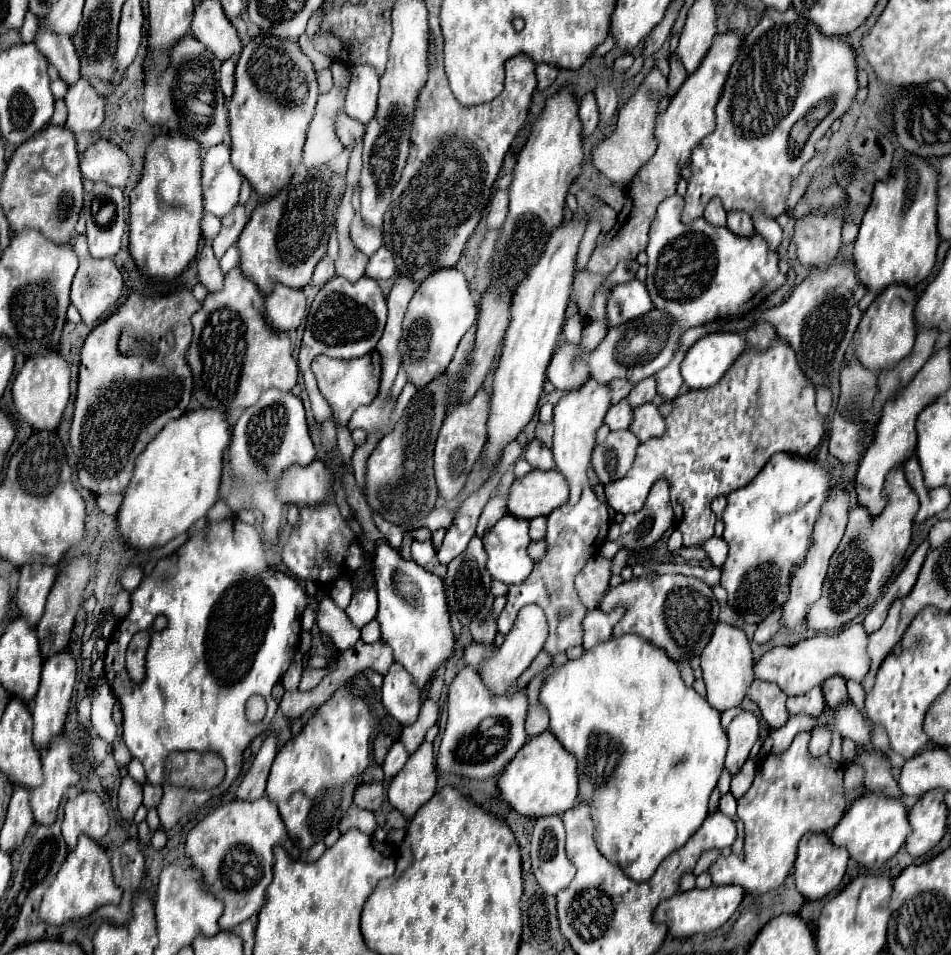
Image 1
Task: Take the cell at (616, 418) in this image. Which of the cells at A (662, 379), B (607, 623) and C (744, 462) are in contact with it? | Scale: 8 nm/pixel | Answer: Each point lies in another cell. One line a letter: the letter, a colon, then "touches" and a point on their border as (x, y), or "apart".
A: apart
B: apart
C: apart

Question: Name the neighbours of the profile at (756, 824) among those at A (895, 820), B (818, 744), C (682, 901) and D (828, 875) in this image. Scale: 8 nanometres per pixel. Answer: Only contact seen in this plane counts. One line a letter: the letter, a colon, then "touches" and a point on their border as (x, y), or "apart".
A: touches (840, 819)
B: touches (808, 749)
C: touches (731, 883)
D: touches (798, 843)

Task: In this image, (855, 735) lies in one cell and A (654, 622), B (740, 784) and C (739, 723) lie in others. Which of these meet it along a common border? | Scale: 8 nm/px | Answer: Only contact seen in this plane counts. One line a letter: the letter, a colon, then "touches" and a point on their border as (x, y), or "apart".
A: apart
B: apart
C: apart

